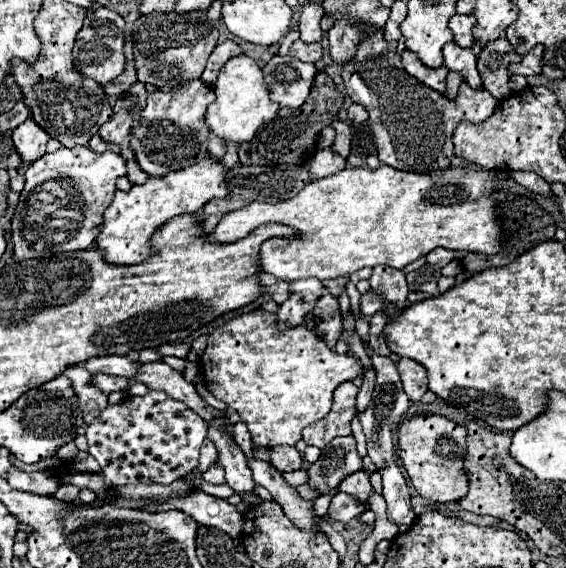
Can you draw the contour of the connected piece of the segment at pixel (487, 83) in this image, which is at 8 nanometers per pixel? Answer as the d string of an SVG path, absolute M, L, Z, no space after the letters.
M506 38L490 42L478 56L478 72L482 78L482 88L488 90L498 102L510 98L512 94L508 88L510 74L506 72L506 66L518 60L520 56L514 52L514 48Z

